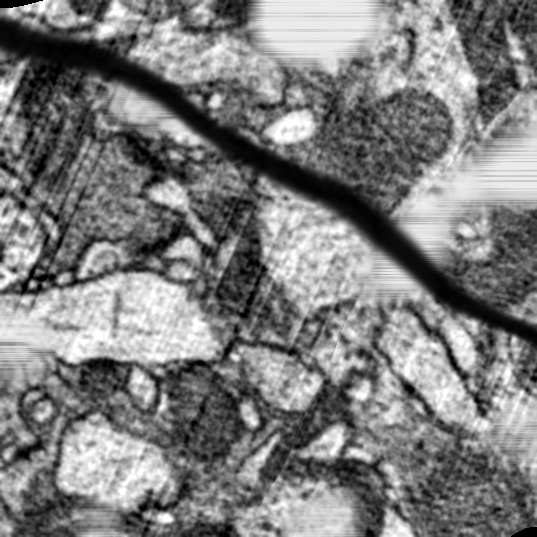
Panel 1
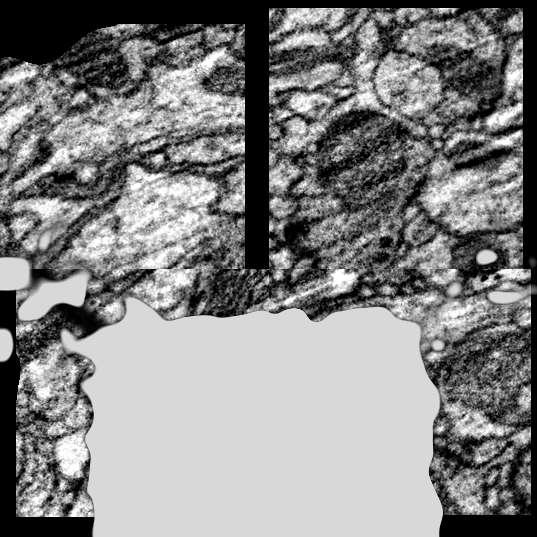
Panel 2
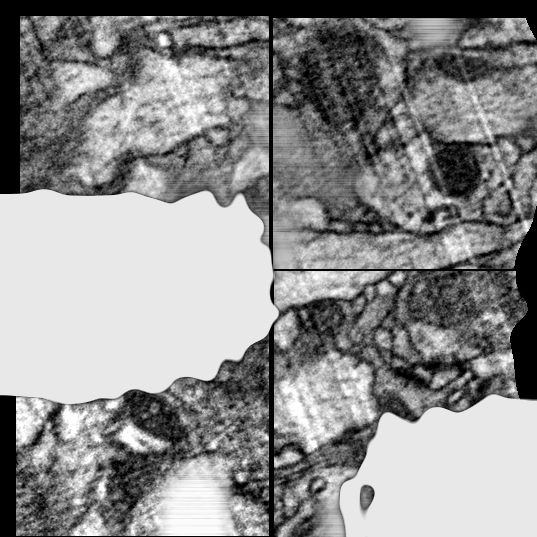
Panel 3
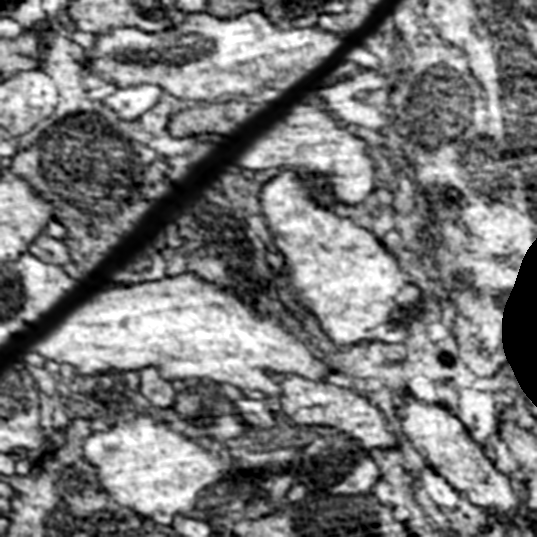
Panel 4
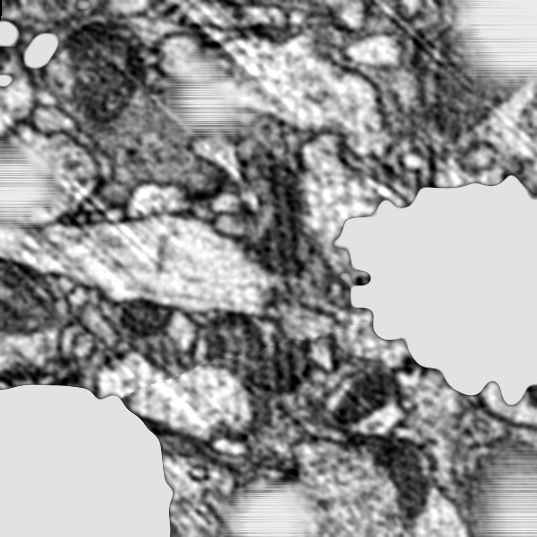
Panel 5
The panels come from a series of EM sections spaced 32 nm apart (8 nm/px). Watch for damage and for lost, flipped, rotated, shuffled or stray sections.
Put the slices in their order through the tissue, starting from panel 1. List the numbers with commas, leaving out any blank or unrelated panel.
1, 5, 3, 2, 4

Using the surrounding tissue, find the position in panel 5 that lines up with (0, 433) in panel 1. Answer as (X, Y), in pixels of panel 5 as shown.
(39, 364)

